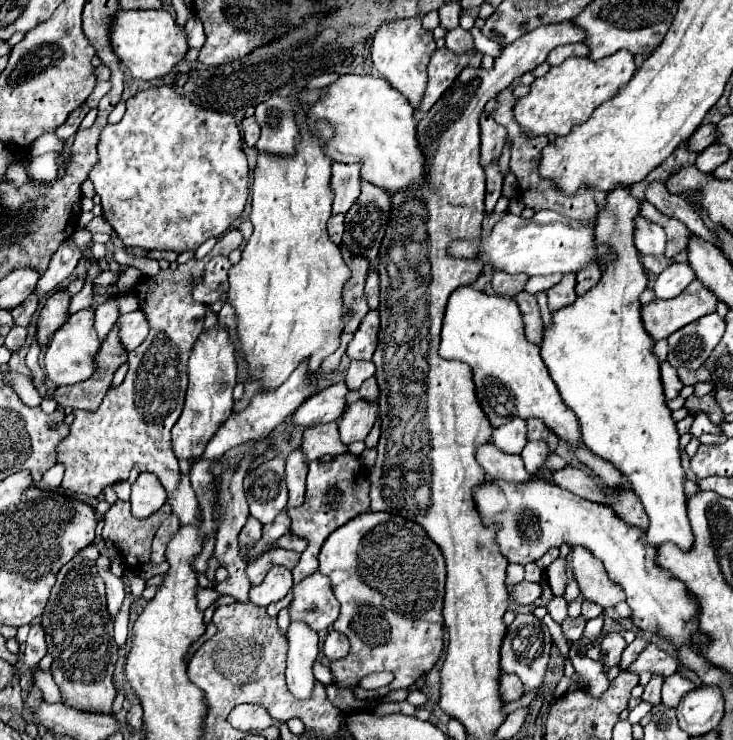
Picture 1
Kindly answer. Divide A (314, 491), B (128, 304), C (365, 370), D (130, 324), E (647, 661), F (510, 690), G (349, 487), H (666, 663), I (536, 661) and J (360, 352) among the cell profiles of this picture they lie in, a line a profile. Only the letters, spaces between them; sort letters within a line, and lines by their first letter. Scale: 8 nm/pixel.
A G
B
C
D
E H
F
I
J

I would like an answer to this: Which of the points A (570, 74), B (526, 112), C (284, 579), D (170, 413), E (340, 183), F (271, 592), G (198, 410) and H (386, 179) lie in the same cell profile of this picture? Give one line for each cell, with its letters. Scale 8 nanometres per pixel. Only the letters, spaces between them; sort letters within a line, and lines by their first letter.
A B
C F
D
E
G
H

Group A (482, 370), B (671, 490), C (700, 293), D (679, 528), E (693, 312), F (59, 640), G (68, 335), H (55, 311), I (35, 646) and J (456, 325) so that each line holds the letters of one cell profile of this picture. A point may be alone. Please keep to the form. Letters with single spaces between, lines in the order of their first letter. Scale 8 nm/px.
A J
B D
C E
F
G
H
I

